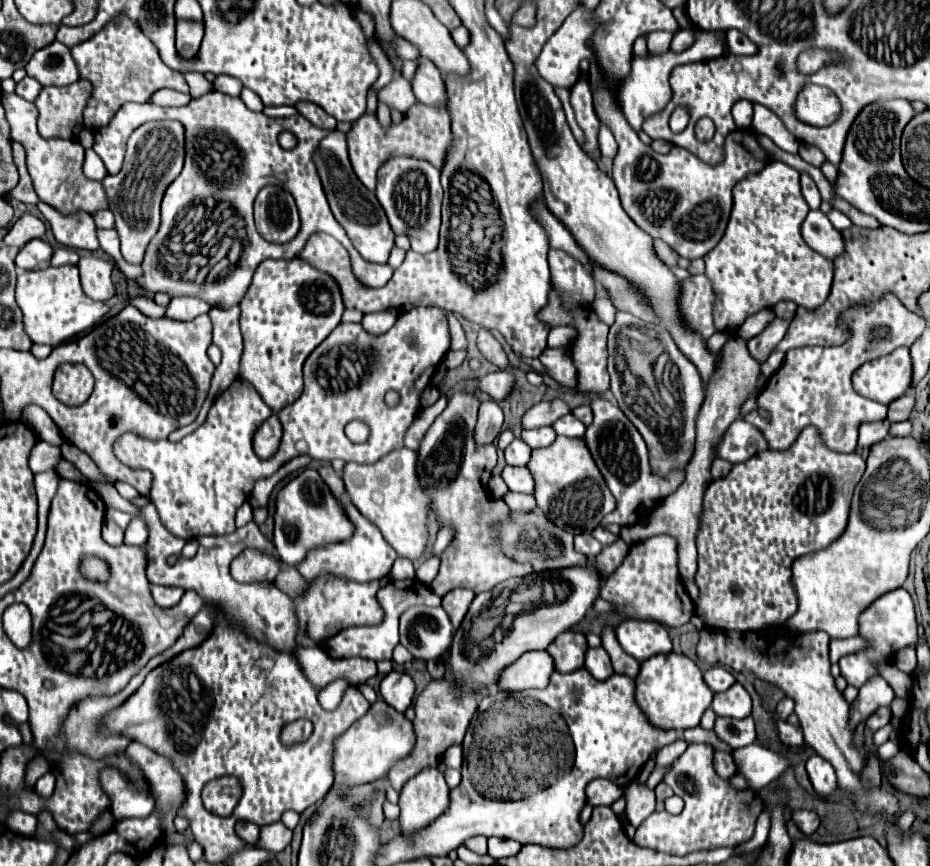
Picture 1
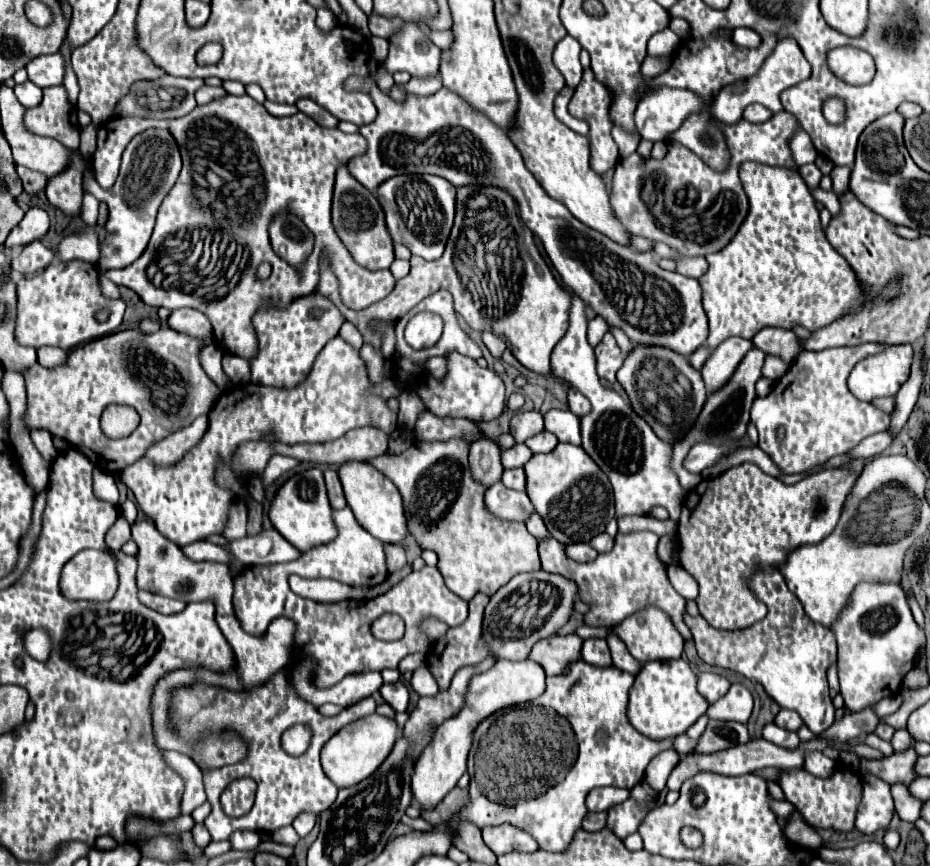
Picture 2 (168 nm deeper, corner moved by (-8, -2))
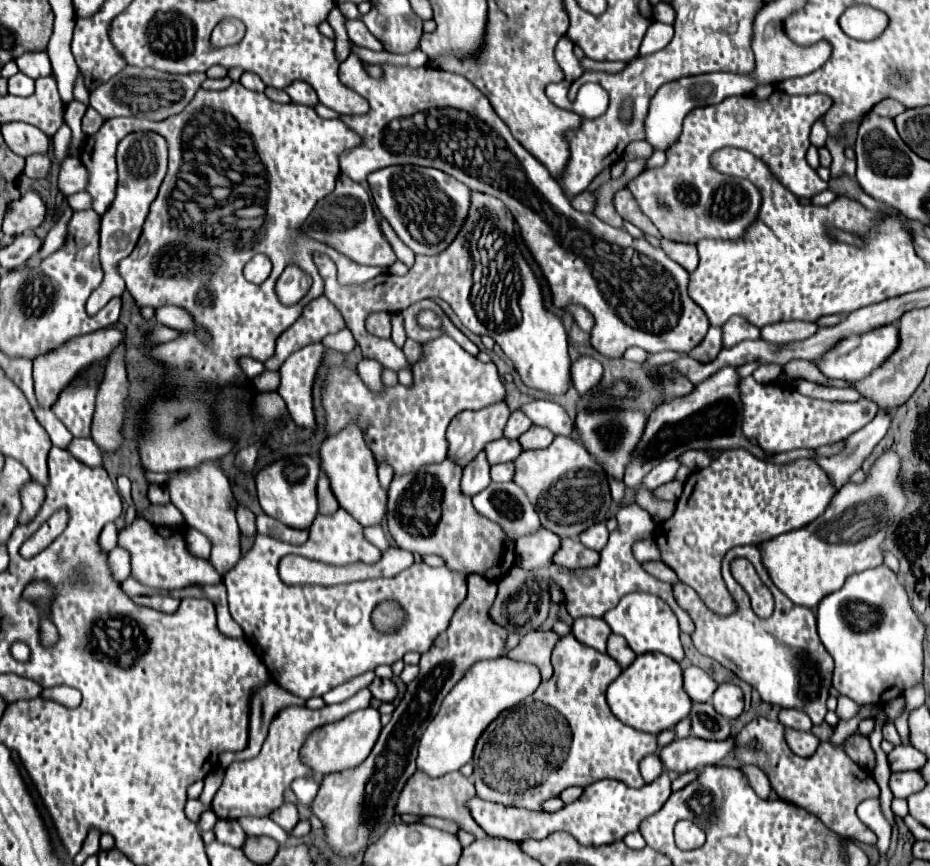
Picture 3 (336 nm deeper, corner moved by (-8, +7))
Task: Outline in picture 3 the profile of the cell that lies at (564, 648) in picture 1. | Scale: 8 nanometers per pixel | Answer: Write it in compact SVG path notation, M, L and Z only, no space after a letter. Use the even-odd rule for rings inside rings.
M528 631L520 643L508 651L508 657L514 661L526 661L540 669L542 681L548 681L550 653L560 637L554 631Z

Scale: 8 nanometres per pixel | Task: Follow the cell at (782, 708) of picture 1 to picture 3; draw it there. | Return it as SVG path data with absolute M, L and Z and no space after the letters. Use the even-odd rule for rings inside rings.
M782 709L780 711L780 723L784 727L792 727L798 731L810 731L812 721L808 719L808 715L800 709Z

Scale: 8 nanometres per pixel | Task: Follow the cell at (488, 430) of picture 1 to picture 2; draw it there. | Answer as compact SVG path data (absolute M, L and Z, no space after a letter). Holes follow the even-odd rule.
M482 436L476 442L472 442L472 446L470 446L470 470L472 470L474 478L480 480L482 484L492 486L494 482L500 480L504 468L500 464L500 448L492 438Z

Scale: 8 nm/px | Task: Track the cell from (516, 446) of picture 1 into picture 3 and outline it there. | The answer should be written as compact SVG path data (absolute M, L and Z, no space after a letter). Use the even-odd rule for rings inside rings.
M502 437L498 441L488 443L488 447L484 447L484 453L488 455L488 463L490 465L496 465L496 463L514 461L522 453L522 447L520 447L518 441L512 441L512 439Z

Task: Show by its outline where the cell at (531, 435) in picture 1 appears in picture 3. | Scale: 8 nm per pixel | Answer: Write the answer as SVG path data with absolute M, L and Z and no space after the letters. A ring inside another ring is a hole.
M534 425L518 441L520 441L520 445L524 449L544 449L544 447L548 447L554 441L554 435L552 435L552 431Z

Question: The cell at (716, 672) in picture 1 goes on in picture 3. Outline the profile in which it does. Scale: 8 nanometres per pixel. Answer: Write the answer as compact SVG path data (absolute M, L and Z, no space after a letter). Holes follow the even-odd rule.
M688 667L682 671L682 679L684 679L684 691L688 693L688 697L694 703L706 703L710 701L712 693L716 691L716 681L702 671L700 667Z

